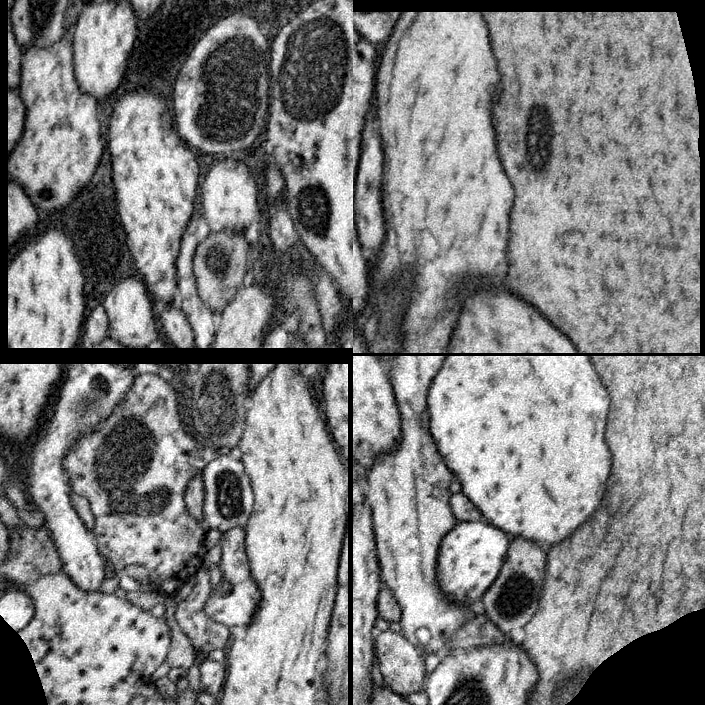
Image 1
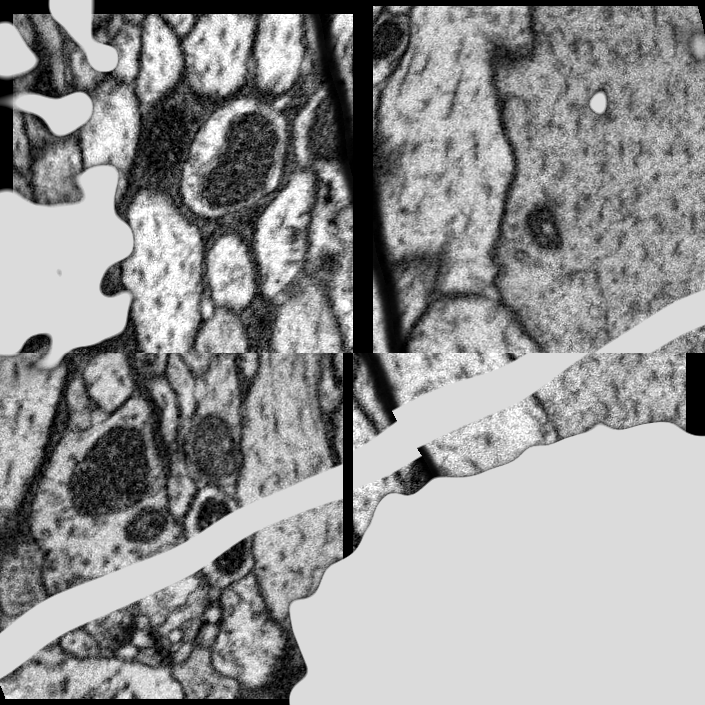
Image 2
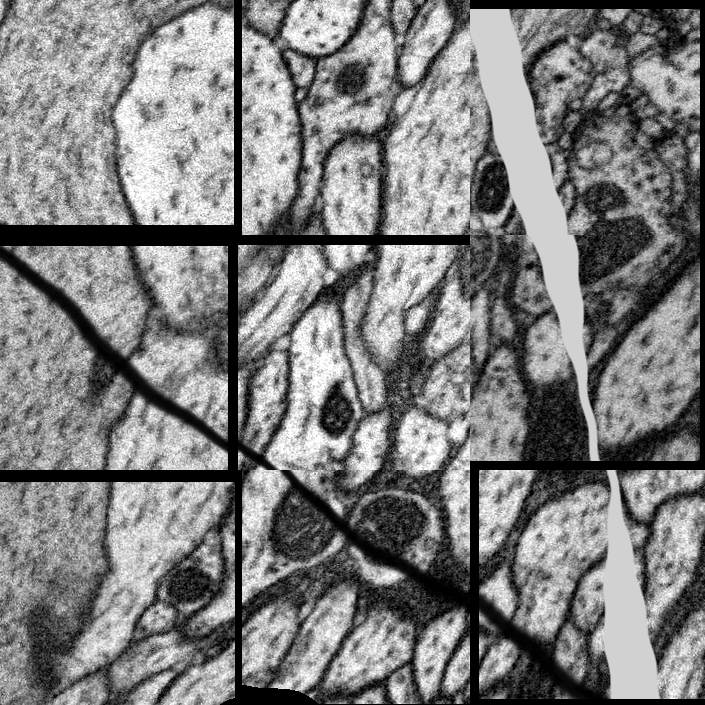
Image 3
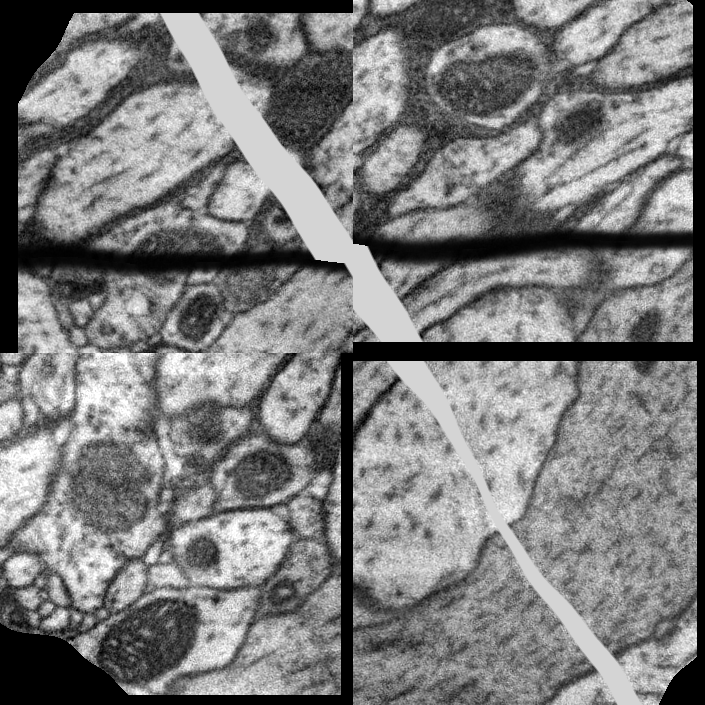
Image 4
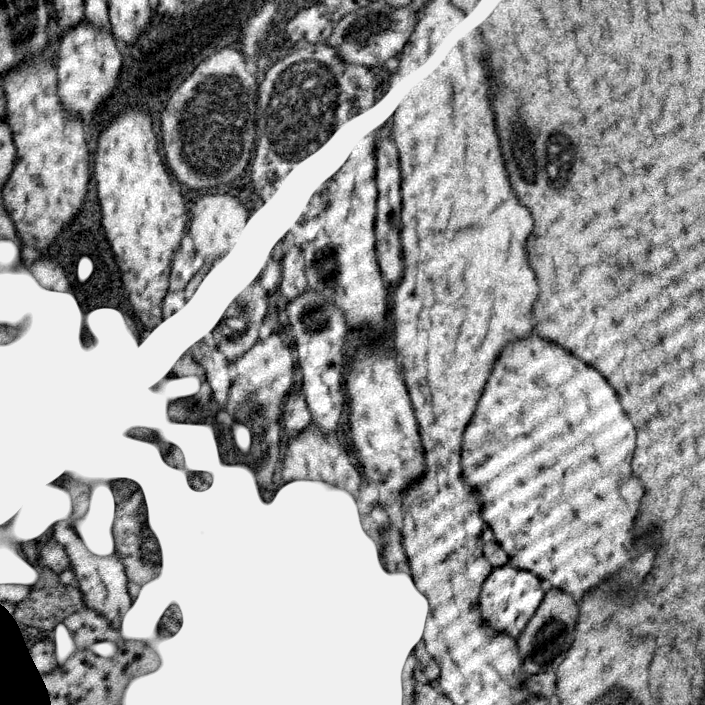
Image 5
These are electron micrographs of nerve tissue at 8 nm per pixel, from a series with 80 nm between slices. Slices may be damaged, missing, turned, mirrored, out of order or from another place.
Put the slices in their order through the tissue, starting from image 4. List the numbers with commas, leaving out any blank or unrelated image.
4, 2, 3, 1, 5

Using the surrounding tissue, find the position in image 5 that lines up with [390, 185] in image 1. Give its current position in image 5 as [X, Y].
[412, 224]

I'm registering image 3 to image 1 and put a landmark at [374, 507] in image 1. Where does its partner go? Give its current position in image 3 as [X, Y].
[382, 107]

